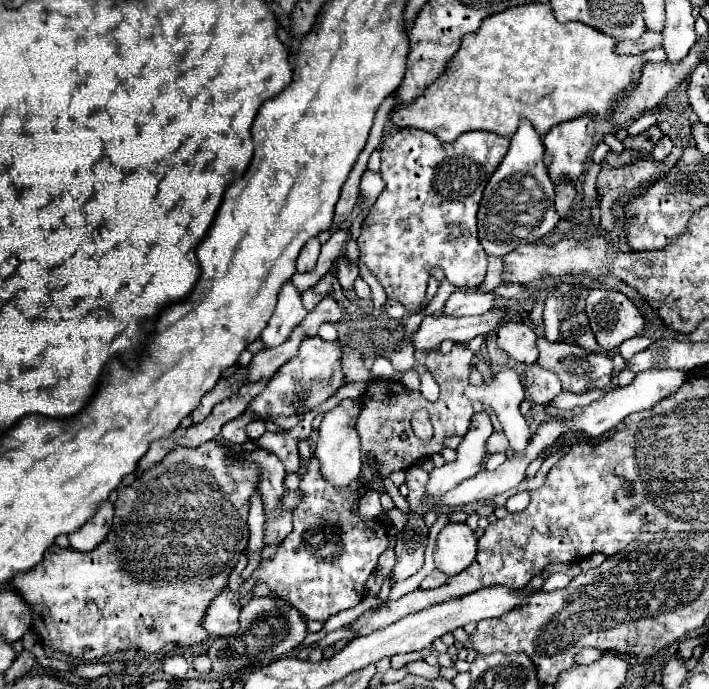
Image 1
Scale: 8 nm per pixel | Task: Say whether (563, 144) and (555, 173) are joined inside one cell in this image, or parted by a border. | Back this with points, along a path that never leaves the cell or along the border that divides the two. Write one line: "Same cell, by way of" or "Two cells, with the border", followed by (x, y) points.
Same cell, by way of (559, 159)

